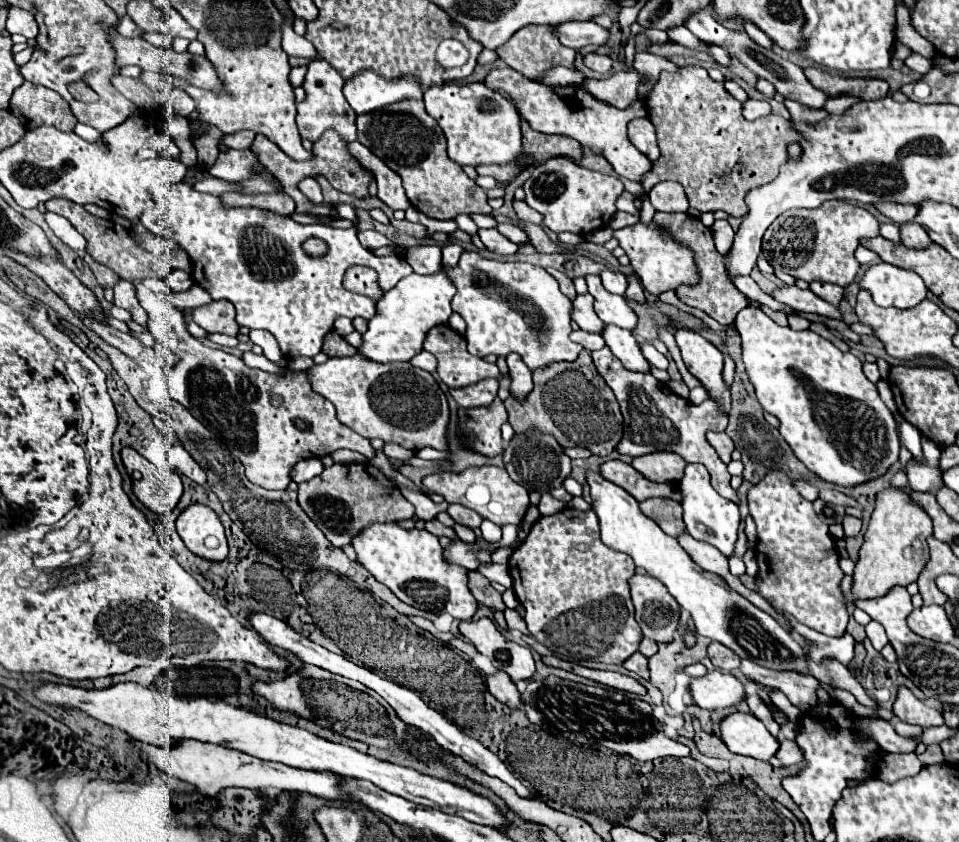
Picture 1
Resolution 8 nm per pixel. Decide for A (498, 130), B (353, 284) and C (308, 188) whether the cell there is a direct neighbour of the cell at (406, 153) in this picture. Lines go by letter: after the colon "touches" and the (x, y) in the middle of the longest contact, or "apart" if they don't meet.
A: touches (443, 132)
B: apart
C: apart

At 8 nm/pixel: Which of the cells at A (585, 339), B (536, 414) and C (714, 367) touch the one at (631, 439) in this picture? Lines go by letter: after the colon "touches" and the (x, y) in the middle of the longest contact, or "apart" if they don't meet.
A: touches (598, 349)
B: touches (612, 393)
C: touches (718, 406)

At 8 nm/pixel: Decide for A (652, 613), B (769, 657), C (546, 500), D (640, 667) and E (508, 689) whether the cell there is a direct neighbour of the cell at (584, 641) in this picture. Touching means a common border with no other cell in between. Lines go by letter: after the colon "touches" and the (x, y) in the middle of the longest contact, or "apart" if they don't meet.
A: touches (633, 605)
B: touches (609, 545)
C: touches (554, 513)
D: touches (629, 657)
E: apart

